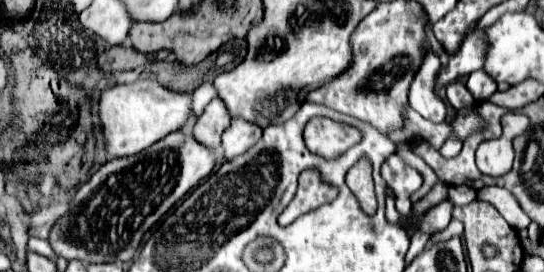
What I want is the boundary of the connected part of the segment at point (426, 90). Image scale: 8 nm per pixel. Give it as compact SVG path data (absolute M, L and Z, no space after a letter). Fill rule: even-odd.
M425 45L421 65L409 85L409 105L425 119L433 123L445 121L445 103L439 99L439 95L433 91L433 77L437 75L441 67L439 57L431 49L431 45Z

